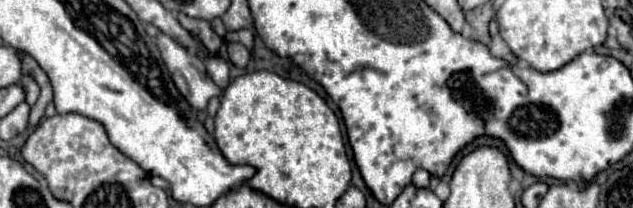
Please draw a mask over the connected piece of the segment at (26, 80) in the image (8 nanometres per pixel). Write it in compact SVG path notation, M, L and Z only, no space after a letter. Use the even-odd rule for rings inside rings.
M24 76L24 78L22 78L22 86L24 86L24 90L26 90L26 102L28 102L30 106L34 106L36 100L38 100L38 96L40 96L38 84L36 84L30 76Z

